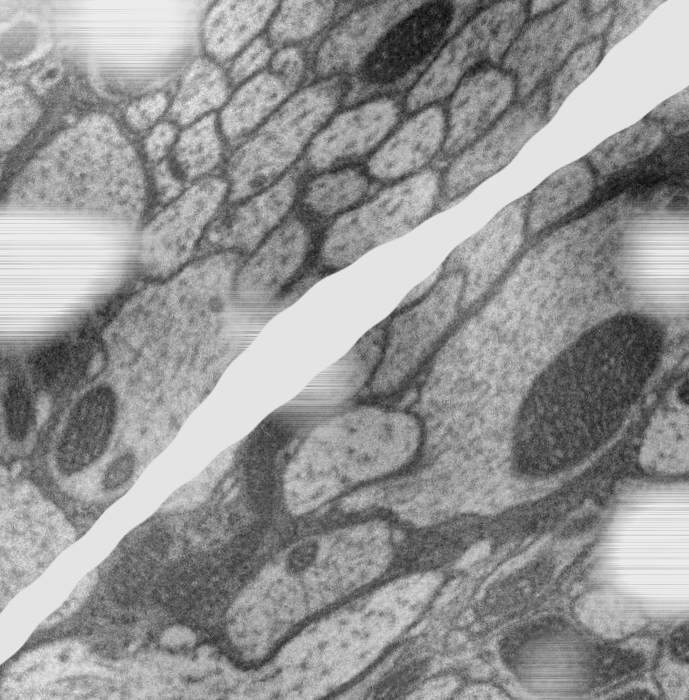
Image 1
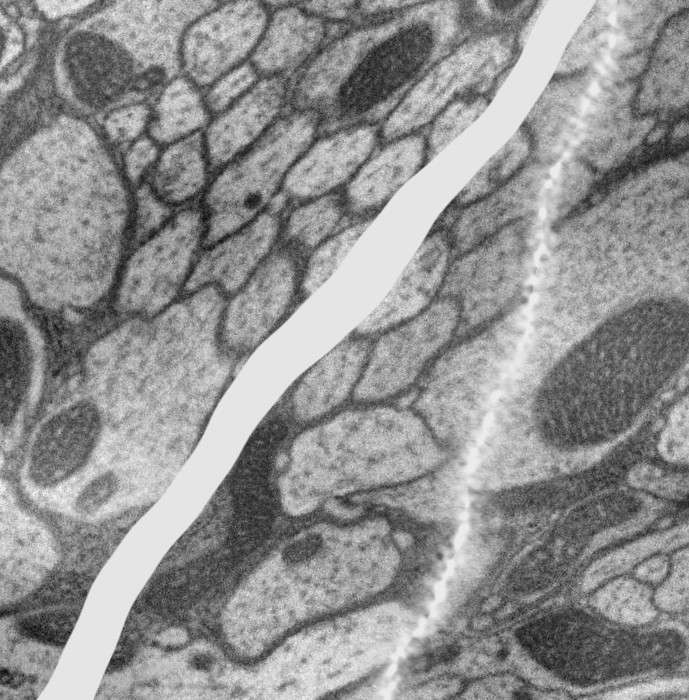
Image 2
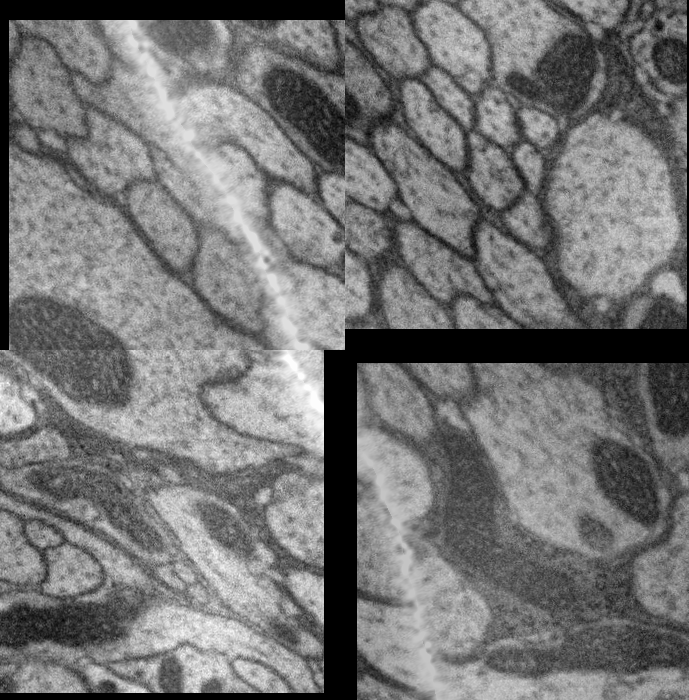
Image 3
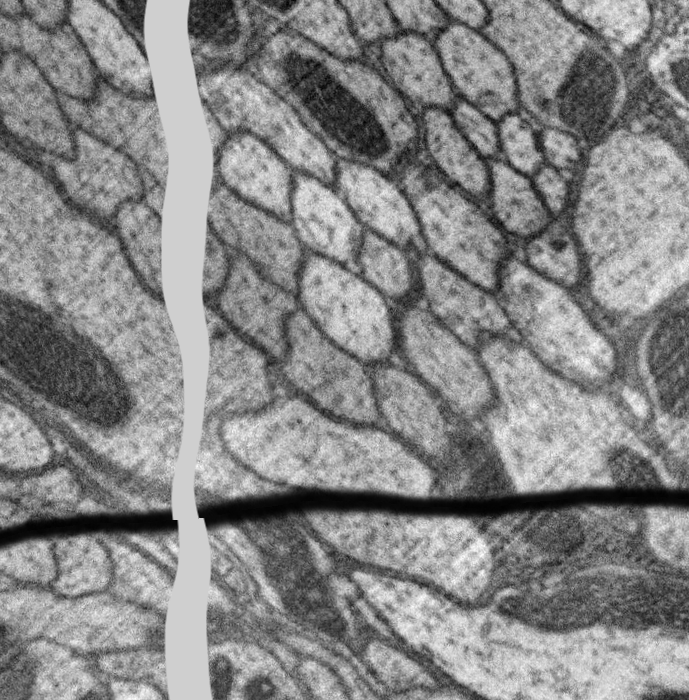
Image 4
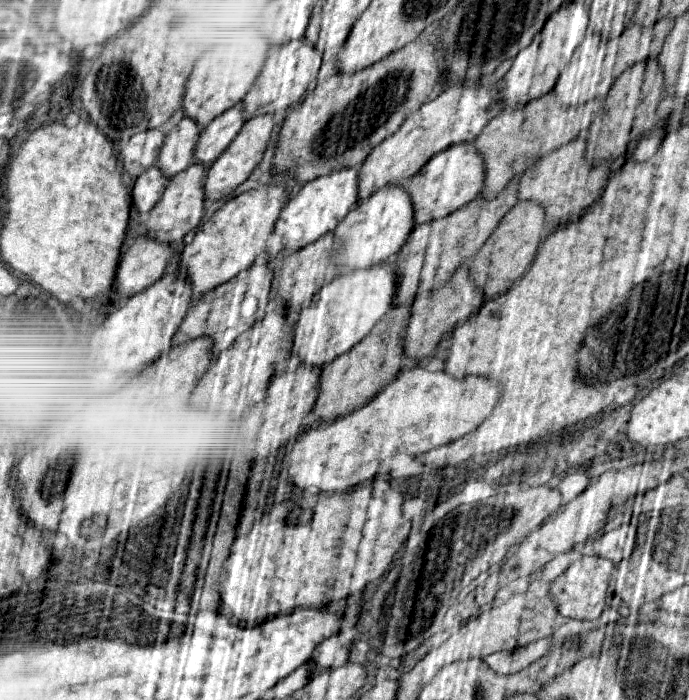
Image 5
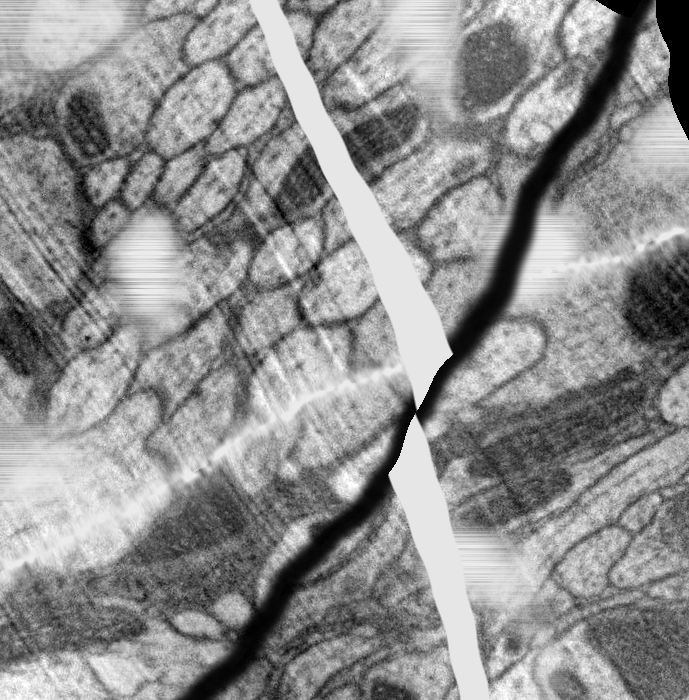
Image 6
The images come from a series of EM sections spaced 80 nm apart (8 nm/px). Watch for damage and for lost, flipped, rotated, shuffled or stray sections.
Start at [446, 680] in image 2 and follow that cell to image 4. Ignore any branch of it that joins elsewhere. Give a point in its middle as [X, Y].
[321, 682]

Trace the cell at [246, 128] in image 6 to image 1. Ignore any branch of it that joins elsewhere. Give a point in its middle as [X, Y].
[304, 9]

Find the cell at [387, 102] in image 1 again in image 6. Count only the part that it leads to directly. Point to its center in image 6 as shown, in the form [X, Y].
[293, 250]

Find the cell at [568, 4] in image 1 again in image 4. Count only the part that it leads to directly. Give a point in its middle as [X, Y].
[145, 130]

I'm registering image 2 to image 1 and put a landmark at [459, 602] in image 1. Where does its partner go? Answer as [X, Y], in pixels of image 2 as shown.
[472, 594]

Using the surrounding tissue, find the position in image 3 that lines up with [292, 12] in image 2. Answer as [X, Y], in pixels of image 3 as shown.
[382, 0]

